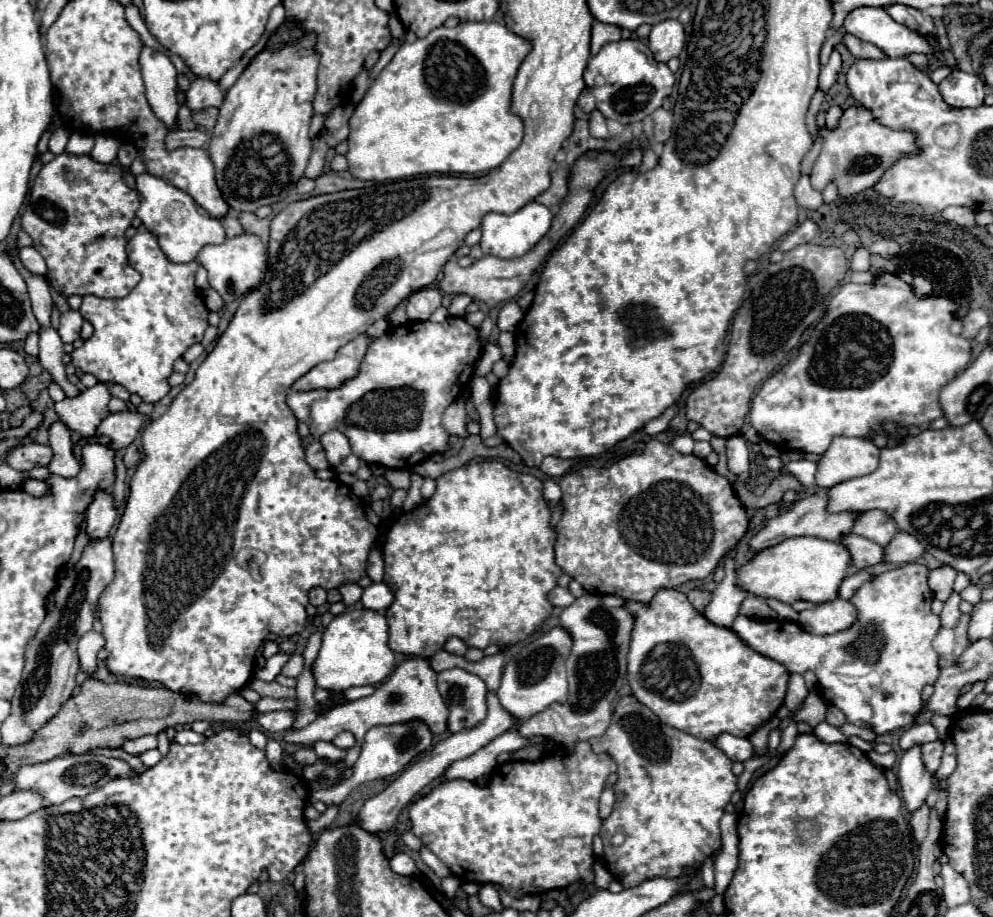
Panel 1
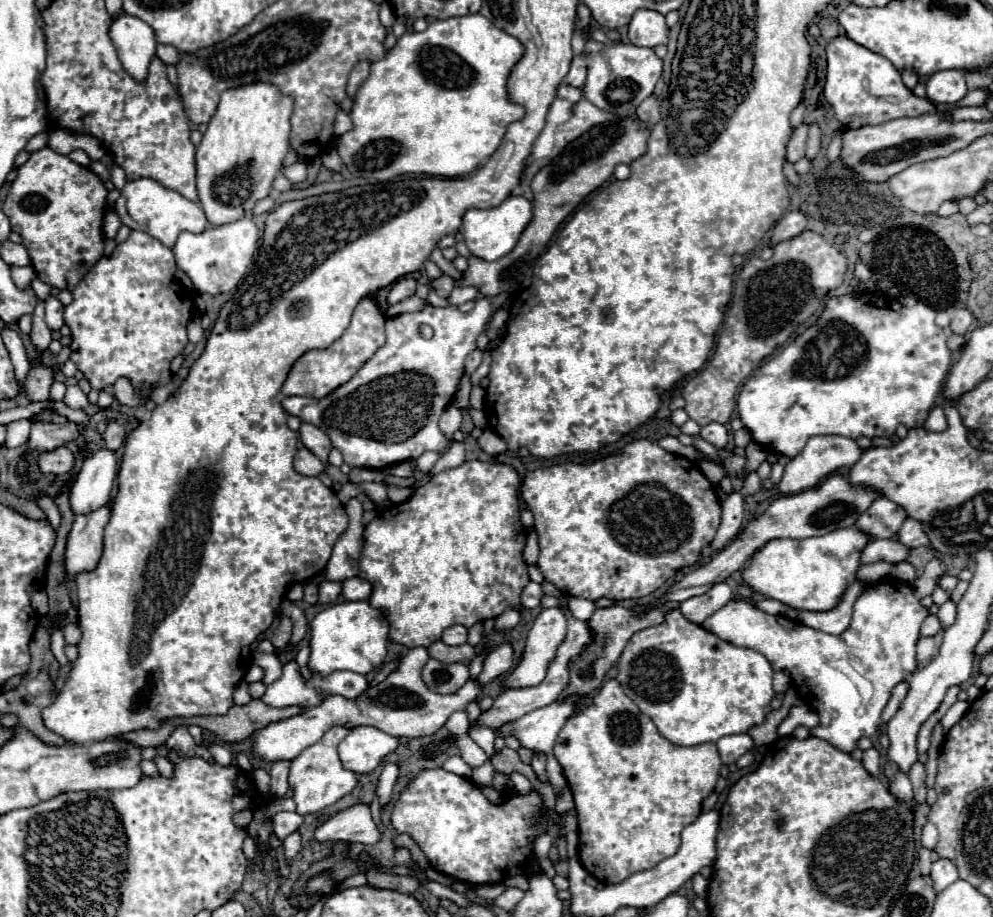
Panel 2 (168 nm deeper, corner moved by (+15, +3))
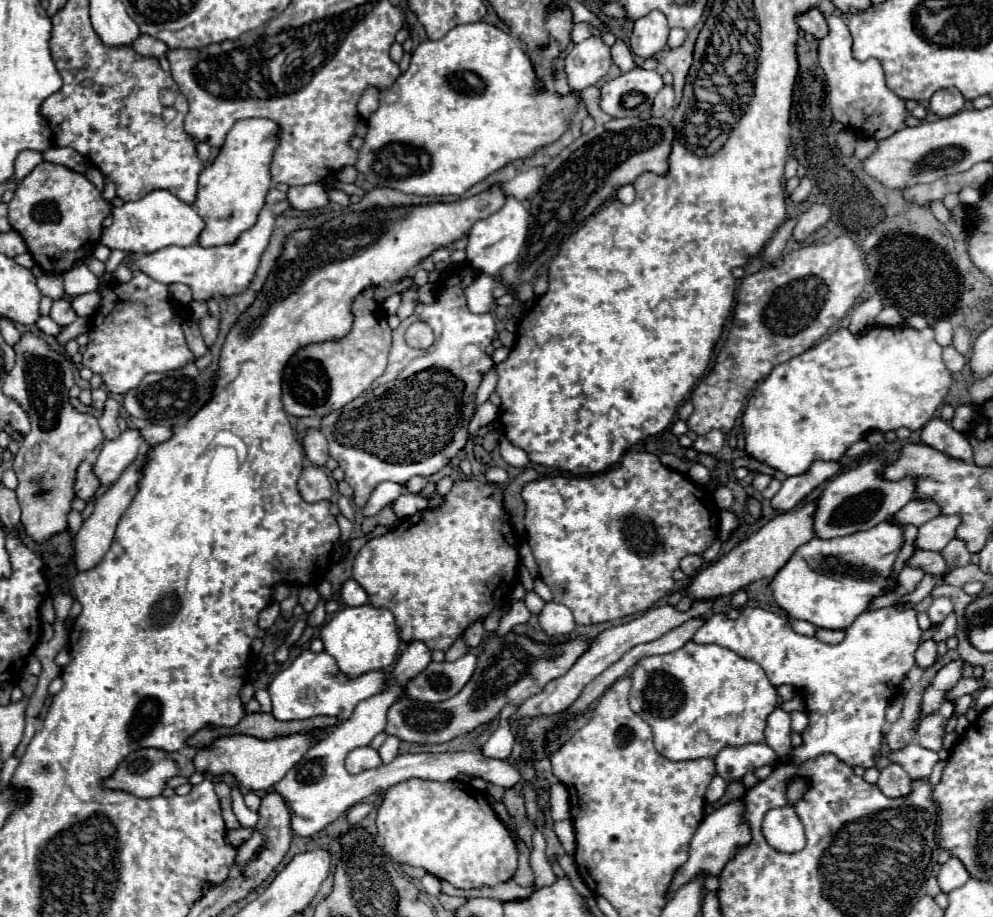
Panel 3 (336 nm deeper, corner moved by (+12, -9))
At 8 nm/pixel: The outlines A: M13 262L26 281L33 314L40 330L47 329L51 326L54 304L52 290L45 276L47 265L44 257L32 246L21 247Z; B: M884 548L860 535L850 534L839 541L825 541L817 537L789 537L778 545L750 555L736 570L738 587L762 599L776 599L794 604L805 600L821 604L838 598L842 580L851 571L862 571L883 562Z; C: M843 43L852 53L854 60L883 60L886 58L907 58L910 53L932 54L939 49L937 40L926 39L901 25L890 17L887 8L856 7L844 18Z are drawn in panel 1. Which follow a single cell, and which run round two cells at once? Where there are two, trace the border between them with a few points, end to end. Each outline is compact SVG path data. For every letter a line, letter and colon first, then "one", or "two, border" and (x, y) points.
A: two, border (18, 257), (19, 261), (30, 272), (44, 276)
B: two, border (839, 541), (848, 554), (852, 570)
C: two, border (845, 34), (848, 33), (875, 44), (888, 57)

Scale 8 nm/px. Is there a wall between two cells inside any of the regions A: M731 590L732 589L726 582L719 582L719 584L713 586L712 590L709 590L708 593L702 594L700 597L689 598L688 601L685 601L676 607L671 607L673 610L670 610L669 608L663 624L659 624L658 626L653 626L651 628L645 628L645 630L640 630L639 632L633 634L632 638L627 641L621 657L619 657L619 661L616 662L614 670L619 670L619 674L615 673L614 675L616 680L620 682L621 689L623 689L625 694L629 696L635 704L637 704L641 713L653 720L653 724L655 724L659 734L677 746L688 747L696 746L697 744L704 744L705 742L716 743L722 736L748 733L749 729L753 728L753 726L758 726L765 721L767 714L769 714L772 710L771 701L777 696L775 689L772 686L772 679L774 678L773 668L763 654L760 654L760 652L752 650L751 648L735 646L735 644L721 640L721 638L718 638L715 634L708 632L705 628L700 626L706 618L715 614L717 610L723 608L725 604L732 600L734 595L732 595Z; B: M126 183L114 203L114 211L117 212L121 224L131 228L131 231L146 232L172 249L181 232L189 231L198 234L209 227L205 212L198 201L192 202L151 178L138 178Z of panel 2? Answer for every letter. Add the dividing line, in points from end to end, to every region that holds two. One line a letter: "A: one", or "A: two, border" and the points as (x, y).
A: two, border (676, 606), (690, 621), (699, 624)
B: one

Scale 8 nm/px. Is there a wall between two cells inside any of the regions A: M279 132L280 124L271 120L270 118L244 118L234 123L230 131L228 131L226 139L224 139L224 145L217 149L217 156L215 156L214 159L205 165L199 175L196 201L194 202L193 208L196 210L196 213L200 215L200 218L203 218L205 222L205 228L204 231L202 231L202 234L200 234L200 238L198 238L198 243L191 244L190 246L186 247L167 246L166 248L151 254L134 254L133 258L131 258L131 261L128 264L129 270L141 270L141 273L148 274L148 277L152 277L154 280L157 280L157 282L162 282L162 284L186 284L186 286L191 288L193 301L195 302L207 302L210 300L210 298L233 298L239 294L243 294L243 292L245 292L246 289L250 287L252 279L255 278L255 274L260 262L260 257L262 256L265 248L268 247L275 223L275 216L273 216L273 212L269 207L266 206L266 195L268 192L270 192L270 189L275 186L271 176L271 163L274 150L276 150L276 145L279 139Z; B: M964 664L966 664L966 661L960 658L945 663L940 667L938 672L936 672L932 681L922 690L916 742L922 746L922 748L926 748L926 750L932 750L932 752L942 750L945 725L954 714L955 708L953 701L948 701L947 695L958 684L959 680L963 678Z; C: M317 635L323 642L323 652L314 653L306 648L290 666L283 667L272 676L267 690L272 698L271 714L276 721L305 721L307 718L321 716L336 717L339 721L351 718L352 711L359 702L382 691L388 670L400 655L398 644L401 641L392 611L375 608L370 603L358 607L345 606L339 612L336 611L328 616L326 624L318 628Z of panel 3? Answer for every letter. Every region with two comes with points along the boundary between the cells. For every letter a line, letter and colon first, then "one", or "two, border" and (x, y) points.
A: two, border (265, 205), (256, 221), (232, 243), (213, 246), (197, 243)
B: two, border (946, 698), (934, 713), (926, 715), (919, 721)
C: two, border (323, 651), (333, 657), (337, 668), (349, 678), (355, 678), (372, 669), (387, 672)

